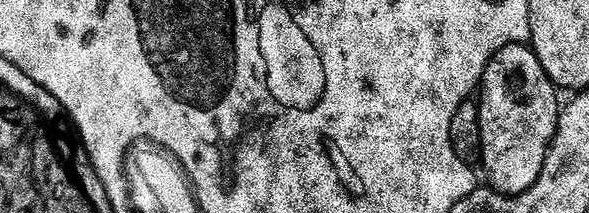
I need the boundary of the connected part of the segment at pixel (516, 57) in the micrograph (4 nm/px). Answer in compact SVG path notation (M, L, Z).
M529 44L504 47L488 63L486 74L482 76L478 101L482 136L481 168L486 169L486 177L490 180L487 181L489 188L495 193L503 193L506 197L518 197L524 191L533 189L536 179L540 179L540 171L544 167L547 155L550 154L550 144L554 142L558 130L558 96L559 90L544 71L540 59Z

